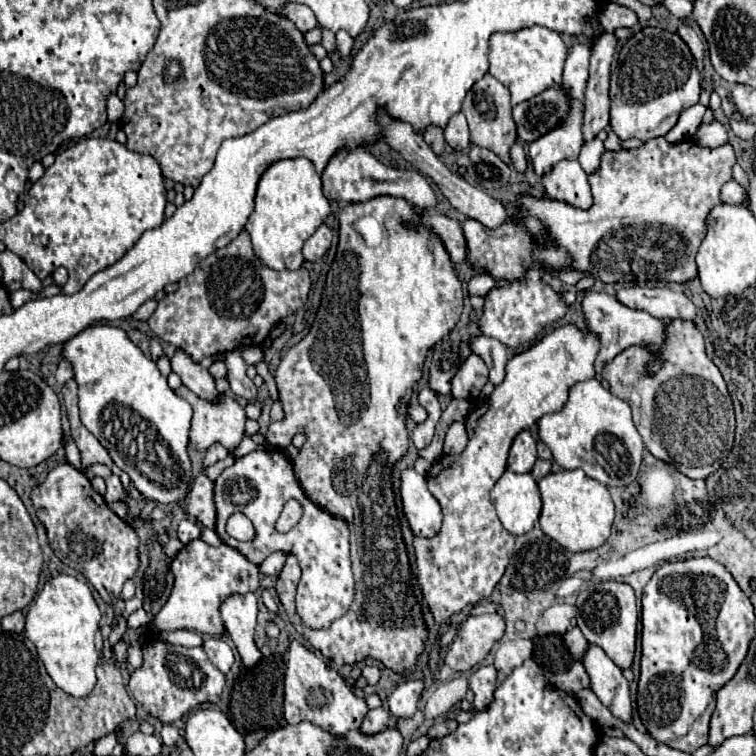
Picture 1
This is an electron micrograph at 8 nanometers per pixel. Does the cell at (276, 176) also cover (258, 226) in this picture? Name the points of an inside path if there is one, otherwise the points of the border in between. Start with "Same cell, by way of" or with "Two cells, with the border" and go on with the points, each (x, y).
Same cell, by way of (273, 201)

